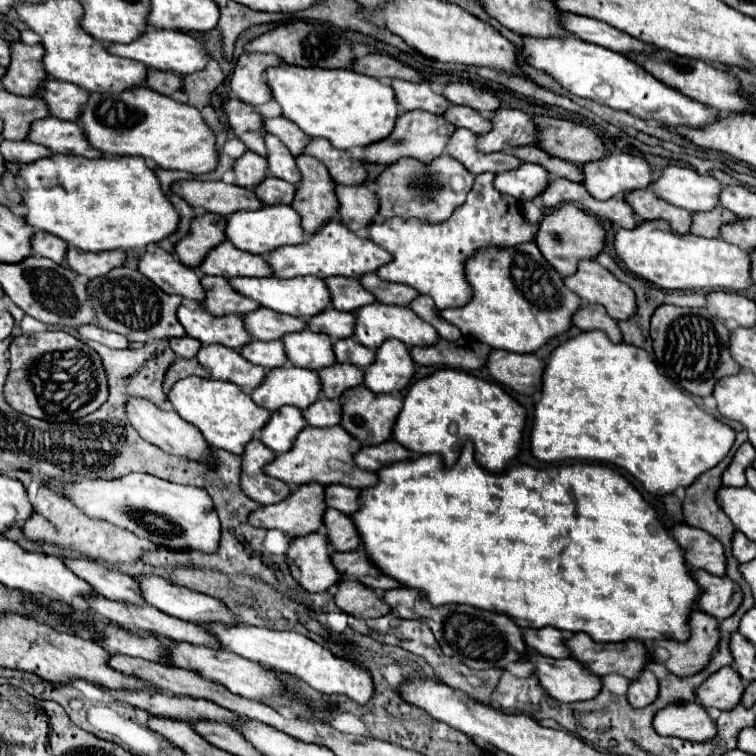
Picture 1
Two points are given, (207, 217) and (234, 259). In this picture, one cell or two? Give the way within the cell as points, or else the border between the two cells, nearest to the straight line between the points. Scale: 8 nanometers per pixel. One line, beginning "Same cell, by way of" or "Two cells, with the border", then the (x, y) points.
Two cells, with the border (197, 269), (203, 257), (206, 257), (207, 251), (210, 251), (215, 245), (220, 244), (225, 239)

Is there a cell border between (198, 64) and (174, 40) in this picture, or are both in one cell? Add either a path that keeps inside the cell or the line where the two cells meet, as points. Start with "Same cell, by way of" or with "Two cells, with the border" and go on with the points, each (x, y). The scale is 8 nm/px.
Same cell, by way of (184, 56)

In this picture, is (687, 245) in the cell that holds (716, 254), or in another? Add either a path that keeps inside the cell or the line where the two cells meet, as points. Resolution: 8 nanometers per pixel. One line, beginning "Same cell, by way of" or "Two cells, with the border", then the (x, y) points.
Same cell, by way of (702, 259)

